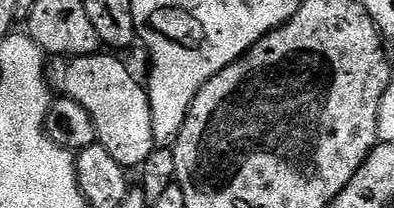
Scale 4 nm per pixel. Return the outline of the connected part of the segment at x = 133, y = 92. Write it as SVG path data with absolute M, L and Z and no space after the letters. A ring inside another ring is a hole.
M101 55L50 59L47 64L49 83L64 99L79 102L79 106L83 106L83 110L87 110L91 114L91 122L95 122L97 143L103 146L103 150L107 150L107 154L111 154L111 158L115 158L115 162L119 162L119 166L123 166L126 170L137 170L140 169L143 162L149 160L150 154L155 150L153 131L151 130L149 94L146 85L142 81L140 84L133 77L132 70L123 61L113 57L116 55Z

